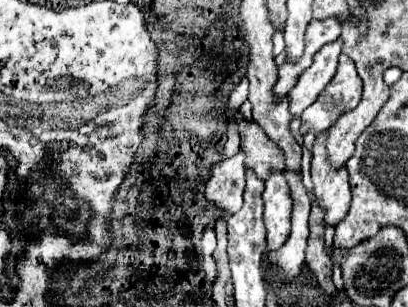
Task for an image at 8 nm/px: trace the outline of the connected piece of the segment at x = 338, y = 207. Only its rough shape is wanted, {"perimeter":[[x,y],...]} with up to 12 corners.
{"perimeter":[[327,133],[313,147],[311,177],[323,225],[335,227],[351,207],[347,169],[333,169]]}

